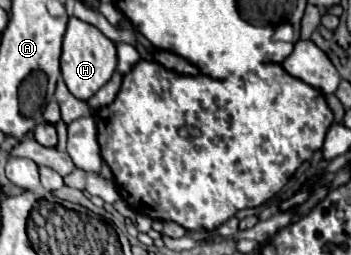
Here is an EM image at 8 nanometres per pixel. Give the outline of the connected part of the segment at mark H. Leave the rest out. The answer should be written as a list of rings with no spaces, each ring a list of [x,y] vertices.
[[[69,18],[67,32],[63,36],[63,54],[60,69],[69,92],[79,100],[89,100],[101,86],[105,86],[117,68],[117,48],[99,28],[79,18]]]

